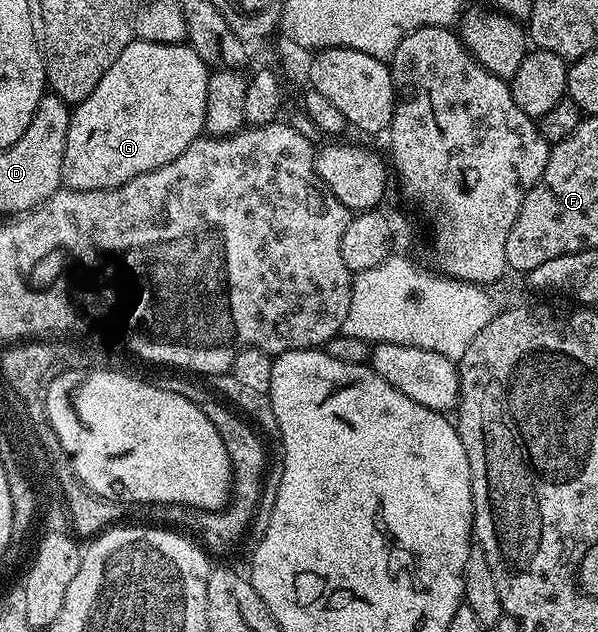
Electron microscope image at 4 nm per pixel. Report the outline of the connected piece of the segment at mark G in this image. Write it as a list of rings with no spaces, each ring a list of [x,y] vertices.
[[[140,39],[132,41],[132,43],[130,43],[123,51],[123,55],[119,55],[119,59],[115,59],[115,63],[111,63],[111,67],[107,71],[107,75],[103,75],[103,79],[99,79],[99,87],[95,87],[95,91],[91,91],[91,95],[87,95],[87,99],[80,101],[69,114],[67,147],[65,148],[64,184],[68,186],[68,188],[78,189],[79,191],[117,189],[123,183],[127,183],[131,179],[135,179],[147,171],[155,171],[159,167],[163,167],[167,163],[171,163],[171,159],[175,159],[179,155],[183,155],[183,151],[187,151],[189,144],[202,136],[205,127],[205,112],[207,111],[207,83],[209,82],[210,72],[210,66],[205,65],[203,59],[196,54],[196,51],[194,51],[188,43],[160,45],[154,41],[142,41]]]

